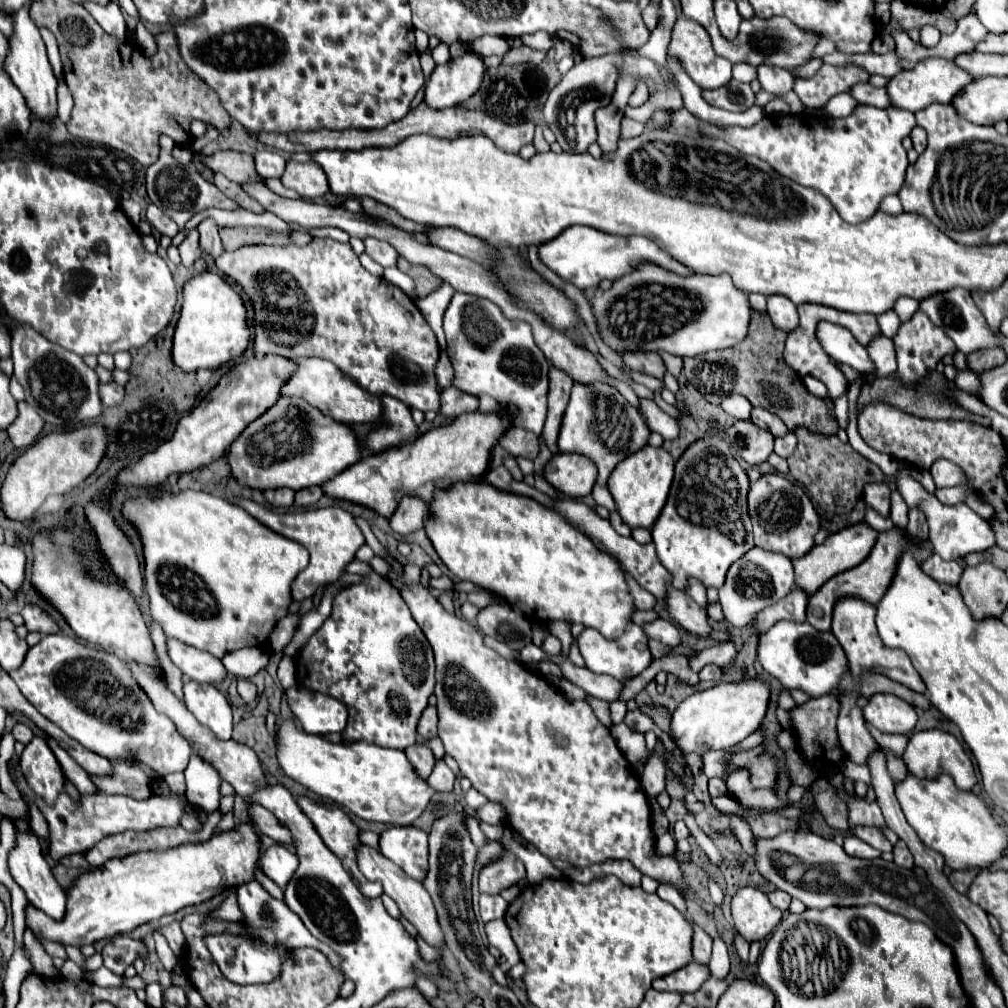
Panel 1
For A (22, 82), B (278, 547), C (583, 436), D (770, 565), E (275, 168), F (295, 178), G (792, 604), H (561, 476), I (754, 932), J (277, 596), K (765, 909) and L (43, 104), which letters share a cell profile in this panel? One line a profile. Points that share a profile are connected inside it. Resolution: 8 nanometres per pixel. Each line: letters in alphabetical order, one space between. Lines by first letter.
A L
B J
C
D
E
F
G
H
I K

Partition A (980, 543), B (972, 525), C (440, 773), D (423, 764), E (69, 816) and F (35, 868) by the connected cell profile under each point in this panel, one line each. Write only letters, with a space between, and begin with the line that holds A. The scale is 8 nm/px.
A B
C
D
E
F

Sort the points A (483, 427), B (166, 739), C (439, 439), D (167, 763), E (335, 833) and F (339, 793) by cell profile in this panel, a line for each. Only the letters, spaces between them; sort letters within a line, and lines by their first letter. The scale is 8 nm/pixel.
A C
B D
E
F

